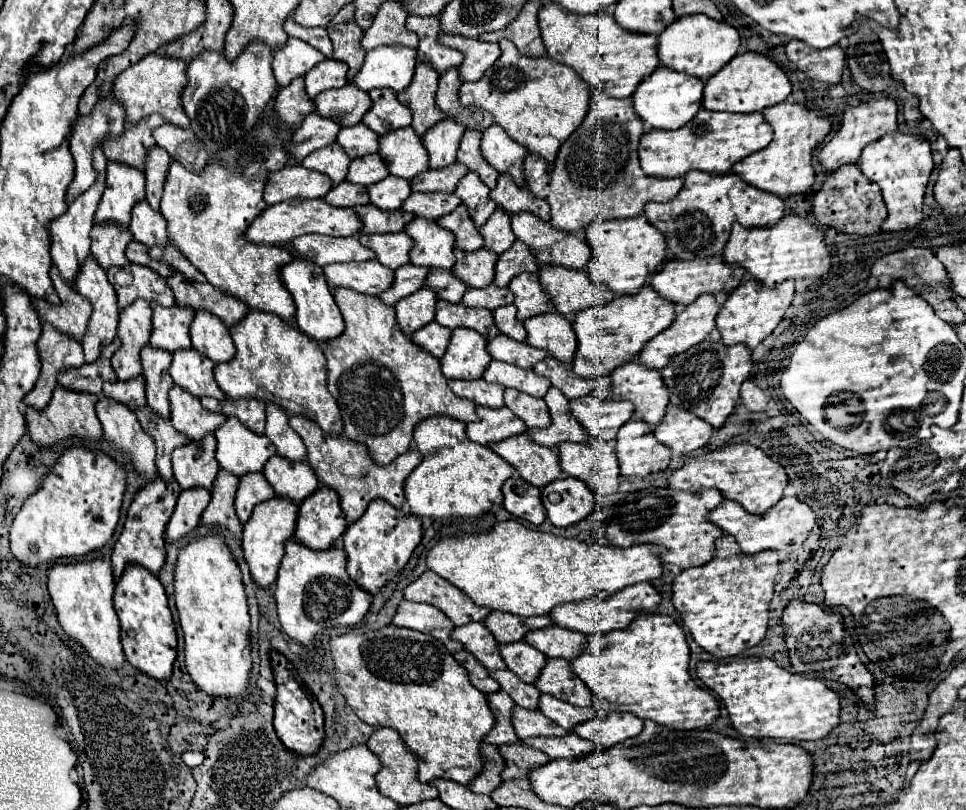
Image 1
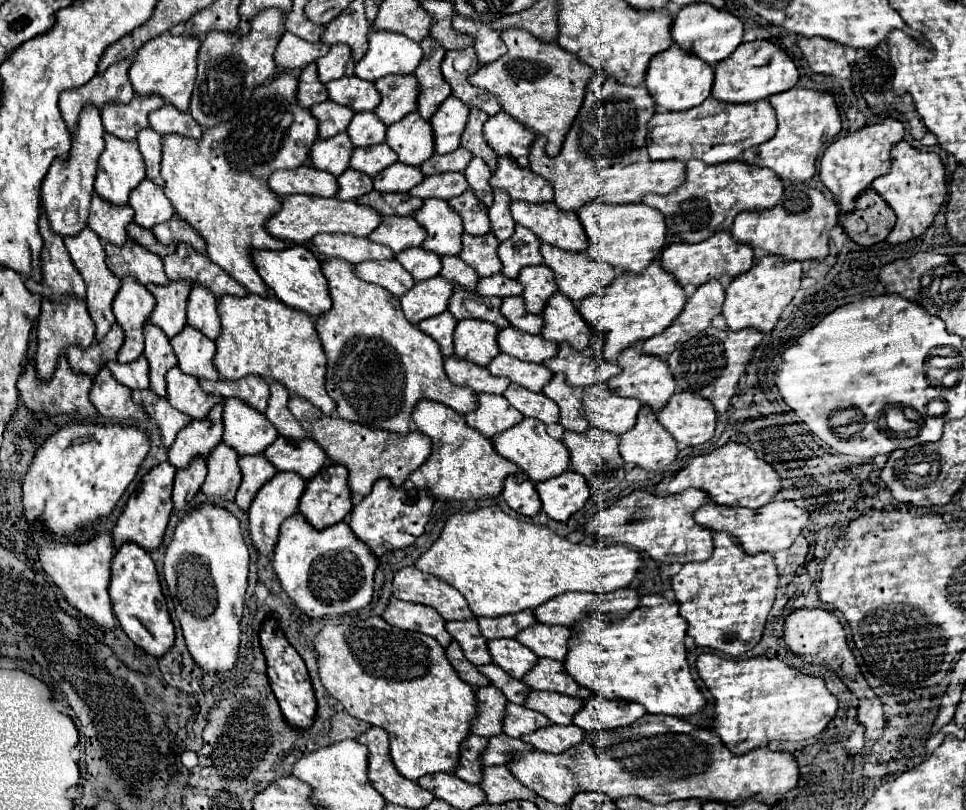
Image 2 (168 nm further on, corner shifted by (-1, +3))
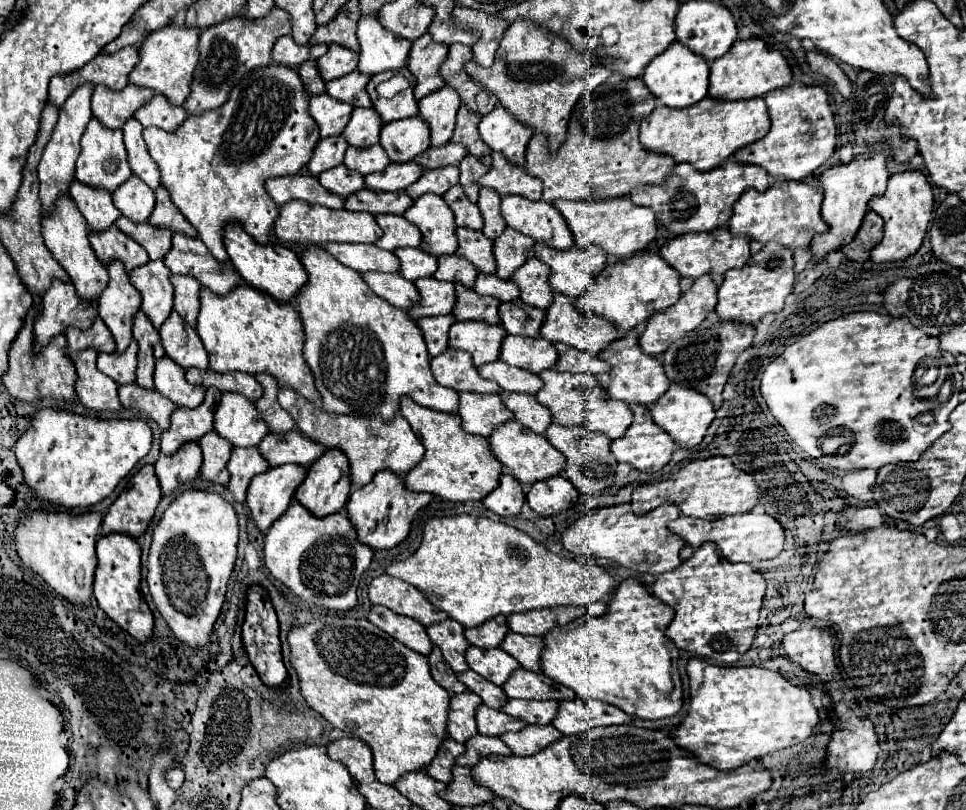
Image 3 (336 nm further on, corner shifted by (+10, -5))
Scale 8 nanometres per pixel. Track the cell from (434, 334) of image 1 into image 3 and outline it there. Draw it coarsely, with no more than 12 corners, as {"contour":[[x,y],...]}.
{"contour":[[452,315],[416,321],[428,355],[446,351]]}

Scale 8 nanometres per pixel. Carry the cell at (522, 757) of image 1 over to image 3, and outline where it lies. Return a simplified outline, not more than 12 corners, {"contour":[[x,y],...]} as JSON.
{"contour":[[476,735],[456,765],[474,767],[488,755],[512,755],[498,737]]}

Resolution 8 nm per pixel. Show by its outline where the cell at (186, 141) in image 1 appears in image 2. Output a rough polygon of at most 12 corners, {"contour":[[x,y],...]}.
{"contour":[[169,103],[151,111],[149,125],[161,135],[181,133],[197,139],[203,133],[191,113]]}

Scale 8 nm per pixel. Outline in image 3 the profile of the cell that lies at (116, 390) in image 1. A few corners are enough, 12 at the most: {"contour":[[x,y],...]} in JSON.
{"contour":[[138,344],[100,353],[98,369],[118,385],[136,379]]}

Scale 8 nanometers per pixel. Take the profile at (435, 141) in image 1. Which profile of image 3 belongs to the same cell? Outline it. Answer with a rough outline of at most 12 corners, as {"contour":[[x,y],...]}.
{"contour":[[442,87],[420,103],[430,145],[446,145],[456,125],[460,97]]}

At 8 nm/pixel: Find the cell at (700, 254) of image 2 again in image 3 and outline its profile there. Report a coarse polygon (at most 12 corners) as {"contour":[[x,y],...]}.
{"contour":[[688,233],[660,257],[696,281],[744,267],[750,241],[728,233]]}

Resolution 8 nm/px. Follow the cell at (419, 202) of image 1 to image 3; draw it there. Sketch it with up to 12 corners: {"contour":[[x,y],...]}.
{"contour":[[458,167],[424,171],[406,191],[444,195],[458,183]]}

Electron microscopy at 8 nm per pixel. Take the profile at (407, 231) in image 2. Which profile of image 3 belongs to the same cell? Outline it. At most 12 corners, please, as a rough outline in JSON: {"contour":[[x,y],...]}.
{"contour":[[402,215],[376,217],[380,249],[418,247],[418,227]]}

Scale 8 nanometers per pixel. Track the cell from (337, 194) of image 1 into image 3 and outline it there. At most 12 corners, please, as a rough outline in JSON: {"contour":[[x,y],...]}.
{"contour":[[344,165],[318,175],[324,189],[346,199],[364,187],[362,175]]}

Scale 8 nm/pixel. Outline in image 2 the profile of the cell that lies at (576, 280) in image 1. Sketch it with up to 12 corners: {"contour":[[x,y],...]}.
{"contour":[[543,243],[559,291],[575,303],[617,275],[585,251]]}

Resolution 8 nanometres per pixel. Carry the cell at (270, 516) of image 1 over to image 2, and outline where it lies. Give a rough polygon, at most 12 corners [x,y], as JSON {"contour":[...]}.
{"contour":[[279,471],[249,507],[253,545],[273,555],[305,481]]}

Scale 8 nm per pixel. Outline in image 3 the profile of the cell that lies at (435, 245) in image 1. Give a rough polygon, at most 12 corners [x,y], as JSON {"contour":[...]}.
{"contour":[[426,193],[404,217],[422,233],[420,249],[434,257],[458,247],[454,213]]}

